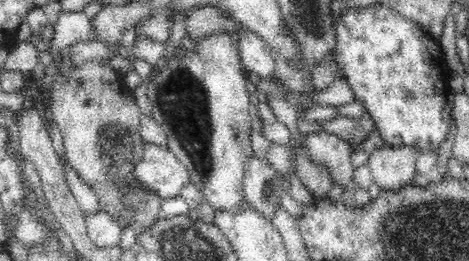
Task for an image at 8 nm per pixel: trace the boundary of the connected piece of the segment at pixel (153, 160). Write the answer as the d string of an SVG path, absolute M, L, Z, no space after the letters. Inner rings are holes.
M145 143L143 158L133 171L133 181L160 199L168 199L181 195L182 188L191 182L191 178L170 149Z

